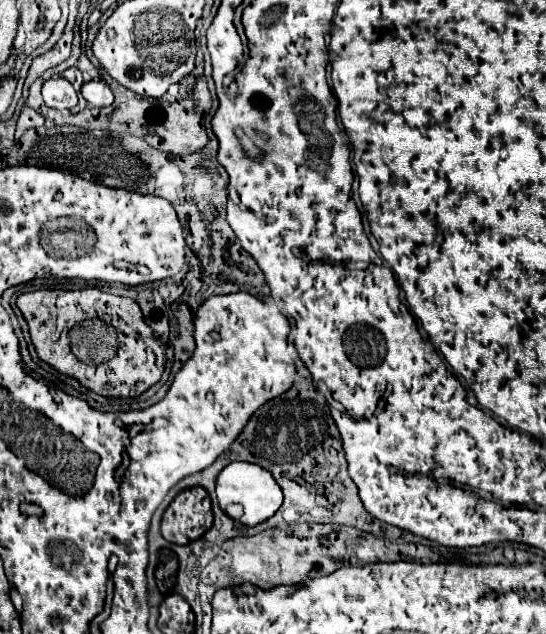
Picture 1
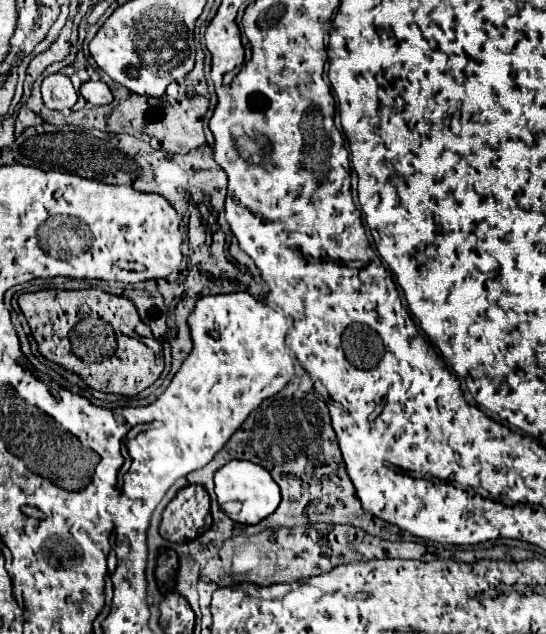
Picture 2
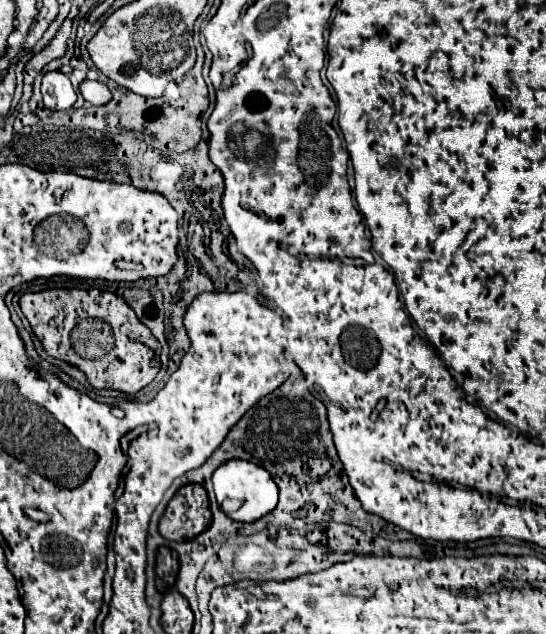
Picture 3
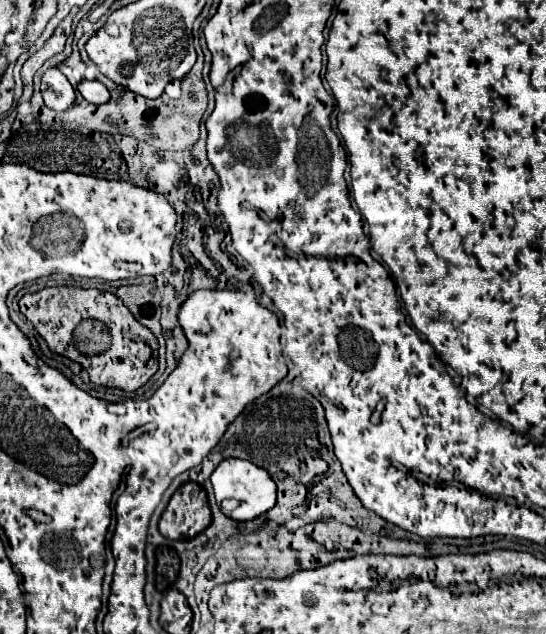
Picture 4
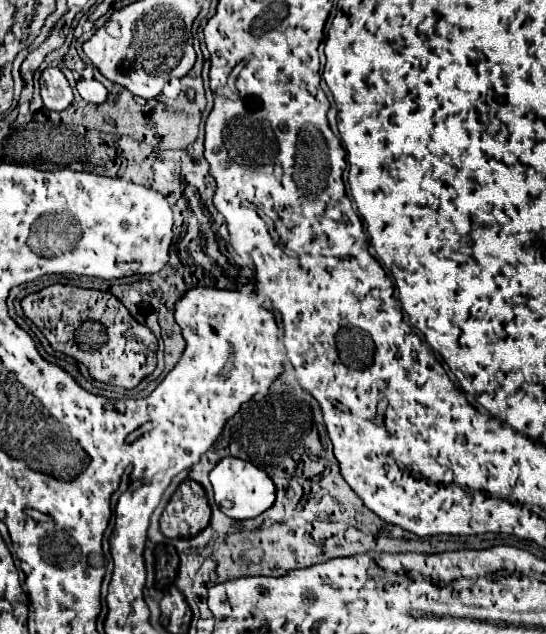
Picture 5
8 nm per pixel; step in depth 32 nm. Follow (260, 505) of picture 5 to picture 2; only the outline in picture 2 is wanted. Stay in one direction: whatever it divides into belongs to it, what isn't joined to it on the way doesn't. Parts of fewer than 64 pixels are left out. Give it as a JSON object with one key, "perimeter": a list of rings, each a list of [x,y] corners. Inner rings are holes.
{"perimeter":[[[232,460],[216,470],[214,476],[214,492],[218,496],[218,504],[222,506],[228,500],[240,500],[242,510],[236,514],[236,522],[240,524],[256,524],[270,516],[280,504],[280,488],[272,480],[272,476],[258,464],[246,460]]]}

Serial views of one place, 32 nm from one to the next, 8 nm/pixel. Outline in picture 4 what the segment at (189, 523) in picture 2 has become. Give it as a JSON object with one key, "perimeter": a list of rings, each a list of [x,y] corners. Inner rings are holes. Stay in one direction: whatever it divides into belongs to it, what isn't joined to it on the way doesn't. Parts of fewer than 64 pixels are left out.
{"perimeter":[[[196,482],[182,484],[170,498],[162,518],[160,532],[170,540],[188,540],[210,524],[210,506],[206,492]]]}

